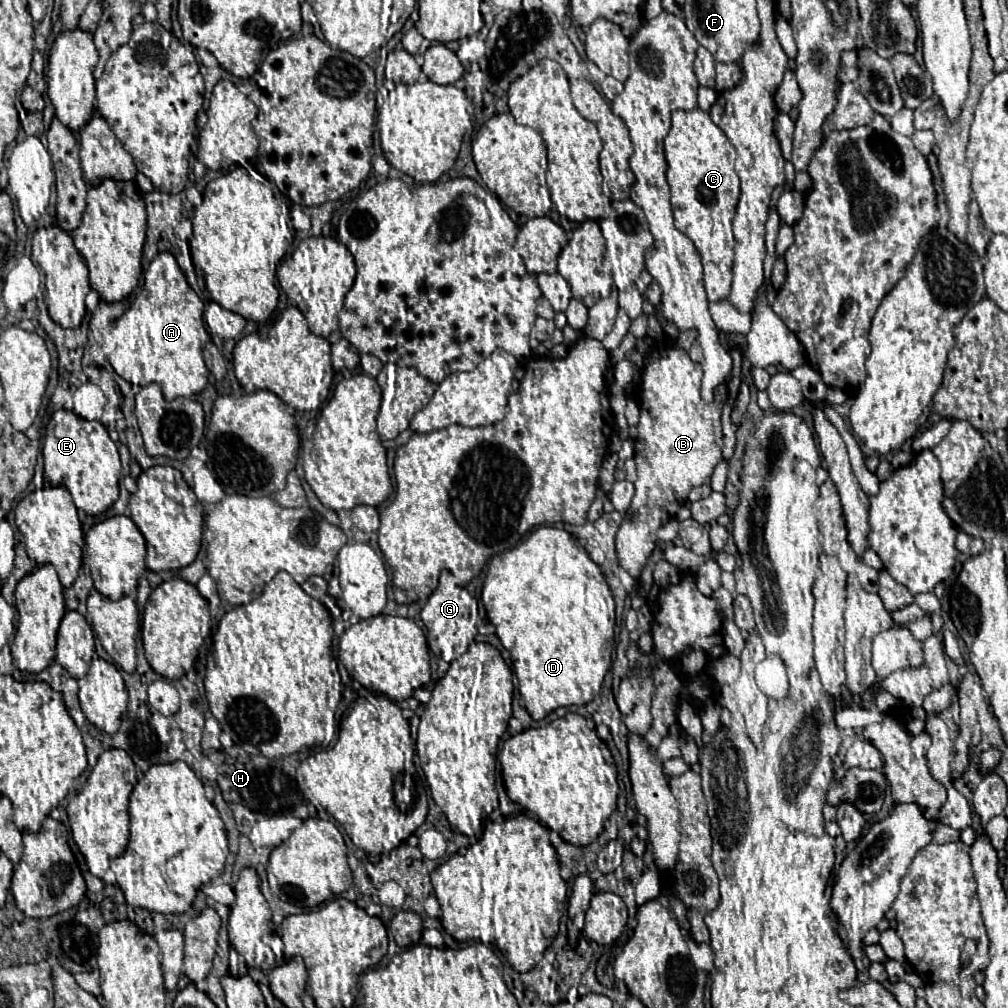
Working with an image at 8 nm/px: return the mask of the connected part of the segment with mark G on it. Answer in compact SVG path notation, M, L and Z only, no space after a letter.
M444 570L440 574L440 586L430 594L426 606L420 610L420 618L424 622L427 642L430 651L437 656L452 662L456 658L460 658L462 654L466 654L468 646L476 640L478 630L476 630L476 622L478 622L478 602L468 592L466 588L458 586L454 582L454 576Z

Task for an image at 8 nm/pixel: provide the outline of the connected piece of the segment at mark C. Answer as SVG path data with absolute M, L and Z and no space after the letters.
M696 108L672 112L672 128L664 138L664 156L668 166L666 178L672 190L674 224L694 242L702 256L706 296L710 302L728 298L734 248L732 216L740 198L740 178L734 170L736 152L722 130L712 124L710 116Z

